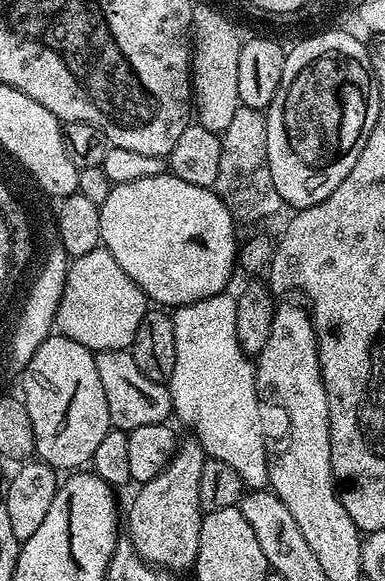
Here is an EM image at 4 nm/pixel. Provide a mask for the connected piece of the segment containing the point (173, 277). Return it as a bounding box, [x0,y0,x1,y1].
[99,173,237,309]

